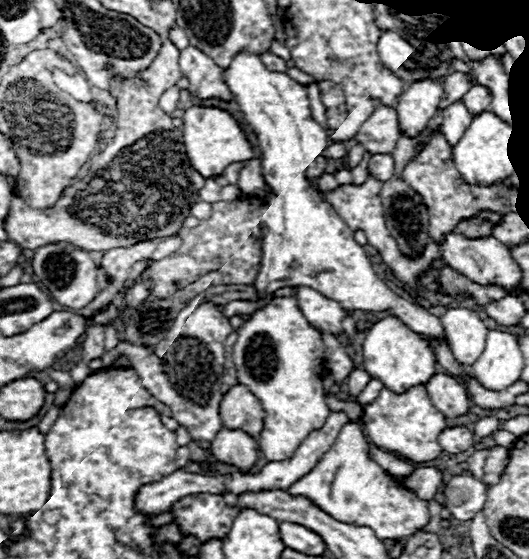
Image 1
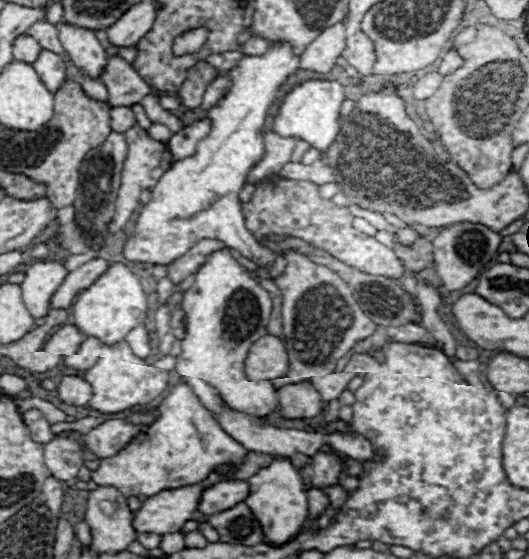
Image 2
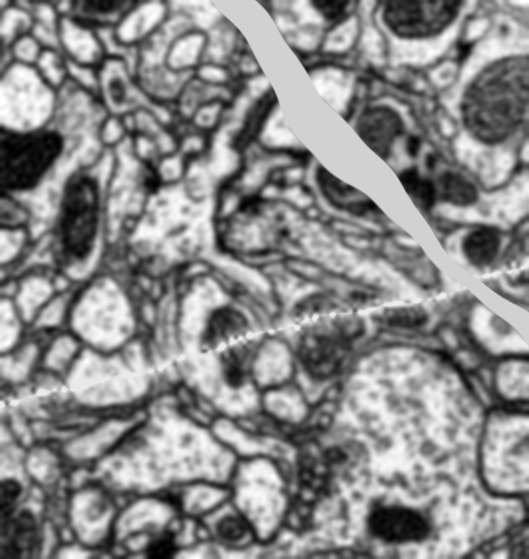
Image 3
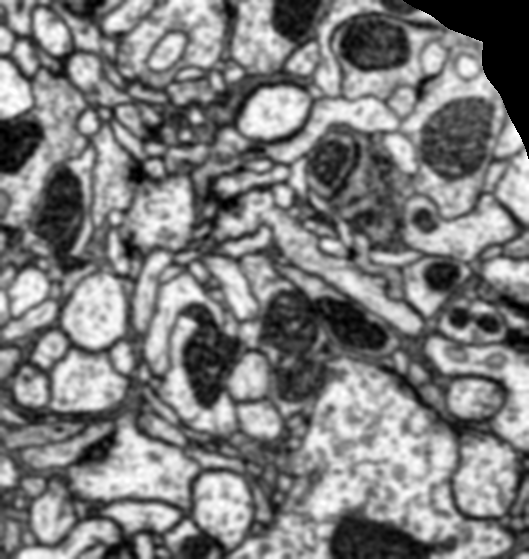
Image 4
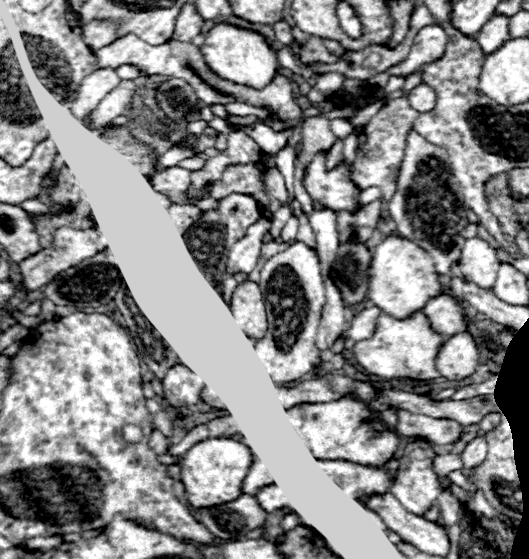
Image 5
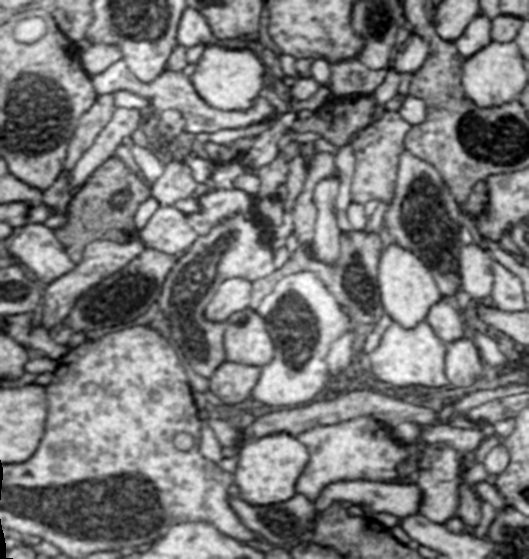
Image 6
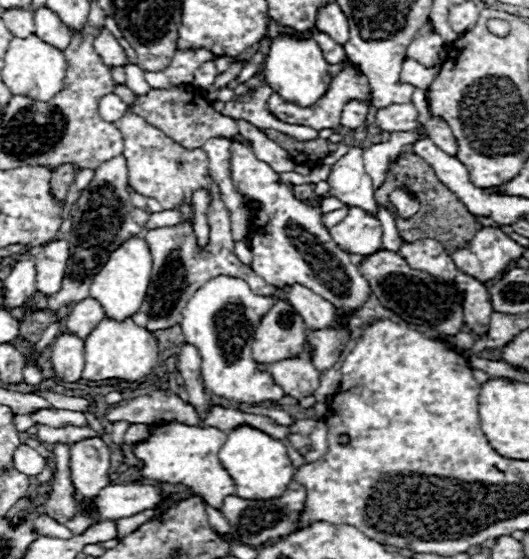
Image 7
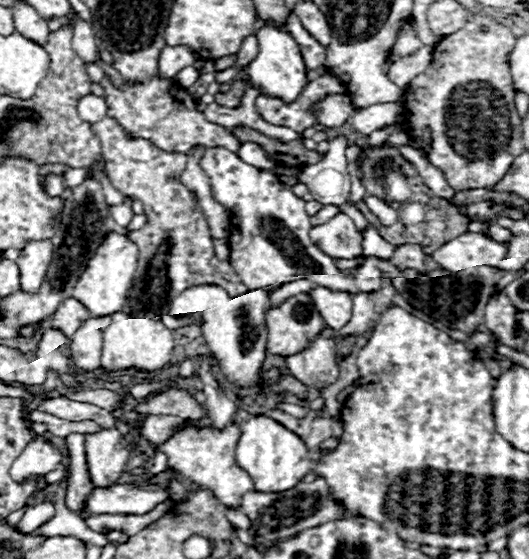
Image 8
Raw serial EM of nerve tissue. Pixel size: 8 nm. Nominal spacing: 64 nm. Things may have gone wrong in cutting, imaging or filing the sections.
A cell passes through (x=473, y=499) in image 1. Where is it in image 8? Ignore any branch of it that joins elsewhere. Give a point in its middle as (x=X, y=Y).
(x=41, y=458)

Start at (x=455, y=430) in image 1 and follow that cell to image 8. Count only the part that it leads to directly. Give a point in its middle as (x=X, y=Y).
(x=86, y=352)

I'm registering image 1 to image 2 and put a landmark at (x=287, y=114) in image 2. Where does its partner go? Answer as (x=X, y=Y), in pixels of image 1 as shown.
(x=242, y=134)

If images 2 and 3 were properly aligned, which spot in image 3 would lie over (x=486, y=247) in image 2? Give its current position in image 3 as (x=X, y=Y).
(x=495, y=249)

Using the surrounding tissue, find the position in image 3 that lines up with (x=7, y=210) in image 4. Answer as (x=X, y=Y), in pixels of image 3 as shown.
(x=25, y=227)

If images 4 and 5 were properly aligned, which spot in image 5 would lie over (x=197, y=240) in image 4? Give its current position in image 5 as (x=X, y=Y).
(x=291, y=201)

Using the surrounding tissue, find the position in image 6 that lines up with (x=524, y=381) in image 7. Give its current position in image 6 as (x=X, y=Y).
(x=4, y=381)

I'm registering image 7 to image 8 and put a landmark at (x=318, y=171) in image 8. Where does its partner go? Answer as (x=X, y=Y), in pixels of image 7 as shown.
(x=335, y=167)

